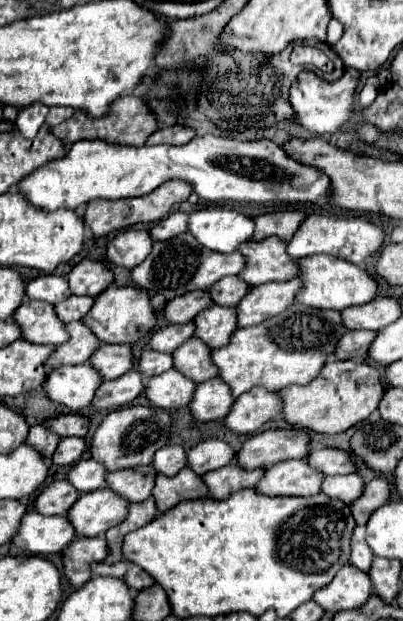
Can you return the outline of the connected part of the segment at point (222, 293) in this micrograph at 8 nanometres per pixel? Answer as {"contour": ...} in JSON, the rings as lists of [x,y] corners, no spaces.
{"contour":[[[226,276],[220,282],[214,282],[210,288],[206,288],[212,302],[218,306],[236,306],[246,294],[246,290],[246,282],[238,280],[236,276]]]}

